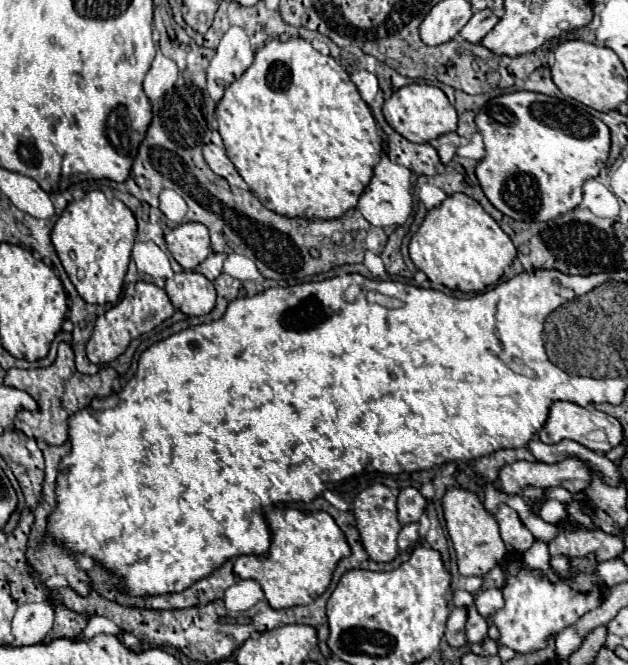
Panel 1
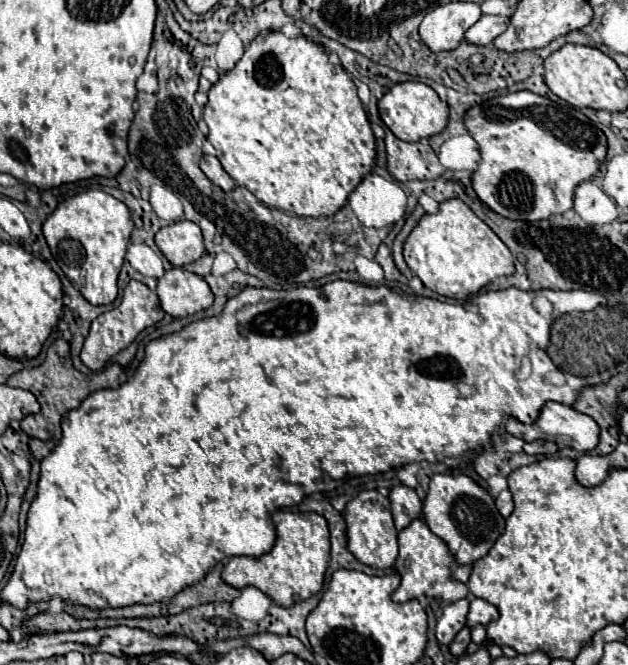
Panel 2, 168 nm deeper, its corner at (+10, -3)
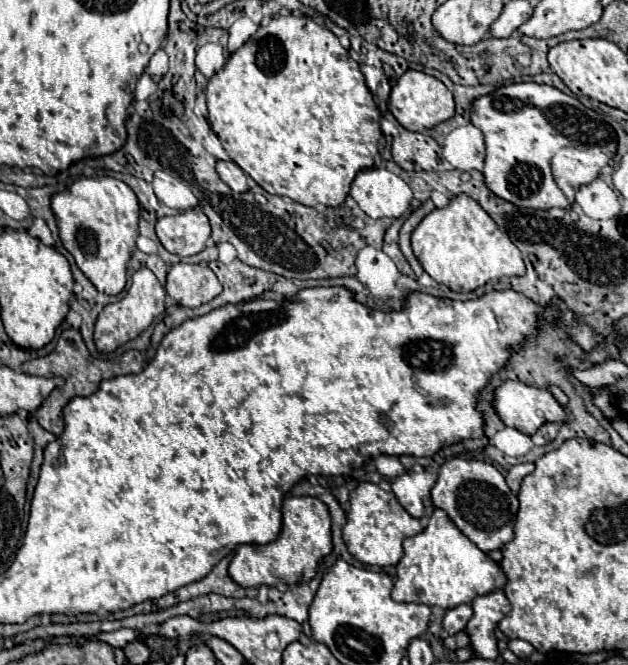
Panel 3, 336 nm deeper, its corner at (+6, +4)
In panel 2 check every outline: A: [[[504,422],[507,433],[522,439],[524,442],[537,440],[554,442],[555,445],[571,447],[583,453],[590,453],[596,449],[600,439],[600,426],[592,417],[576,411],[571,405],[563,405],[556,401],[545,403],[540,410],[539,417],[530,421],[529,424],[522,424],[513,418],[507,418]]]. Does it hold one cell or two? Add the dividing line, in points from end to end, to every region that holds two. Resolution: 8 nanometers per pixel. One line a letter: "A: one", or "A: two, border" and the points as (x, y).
A: one

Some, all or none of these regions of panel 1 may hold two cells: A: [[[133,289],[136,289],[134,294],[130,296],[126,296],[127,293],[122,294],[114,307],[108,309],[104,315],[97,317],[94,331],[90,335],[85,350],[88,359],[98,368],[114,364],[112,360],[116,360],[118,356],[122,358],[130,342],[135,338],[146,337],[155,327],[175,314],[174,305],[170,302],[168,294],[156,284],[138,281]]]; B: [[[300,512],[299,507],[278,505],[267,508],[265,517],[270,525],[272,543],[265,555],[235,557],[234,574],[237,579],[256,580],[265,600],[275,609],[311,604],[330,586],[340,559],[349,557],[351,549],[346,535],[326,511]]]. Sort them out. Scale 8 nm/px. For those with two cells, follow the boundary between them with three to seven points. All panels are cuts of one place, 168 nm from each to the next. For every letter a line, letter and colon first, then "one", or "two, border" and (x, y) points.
A: one
B: one

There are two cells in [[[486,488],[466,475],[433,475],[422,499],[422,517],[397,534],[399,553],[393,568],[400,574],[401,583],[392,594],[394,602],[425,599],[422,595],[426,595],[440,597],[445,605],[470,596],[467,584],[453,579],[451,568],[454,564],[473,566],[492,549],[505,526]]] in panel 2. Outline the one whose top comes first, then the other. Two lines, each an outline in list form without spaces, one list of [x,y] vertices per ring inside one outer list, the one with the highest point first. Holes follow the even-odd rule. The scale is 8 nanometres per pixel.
[[[433,475],[429,481],[429,489],[423,498],[422,518],[430,531],[442,539],[448,547],[450,555],[454,558],[455,564],[473,566],[488,551],[492,549],[496,539],[501,535],[502,527],[505,526],[505,519],[501,517],[496,508],[495,499],[482,482],[477,483],[466,475]]]
[[[422,517],[414,519],[409,526],[399,531],[397,543],[399,553],[393,568],[400,574],[401,583],[392,594],[394,602],[405,603],[409,599],[425,599],[422,595],[426,595],[426,597],[440,597],[442,605],[445,605],[470,596],[467,584],[453,579],[451,568],[455,561],[446,543],[430,531]]]

